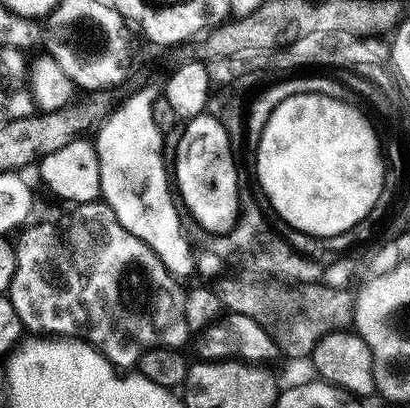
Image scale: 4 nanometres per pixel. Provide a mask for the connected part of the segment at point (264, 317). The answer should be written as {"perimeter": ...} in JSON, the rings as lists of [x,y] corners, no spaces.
{"perimeter":[[[265,277],[253,279],[225,279],[216,284],[215,291],[221,295],[224,310],[243,313],[251,321],[263,325],[266,336],[277,342],[277,347],[293,359],[312,356],[316,343],[332,331],[346,330],[353,322],[354,296],[340,291],[337,285],[324,283],[294,283],[270,281]]]}

